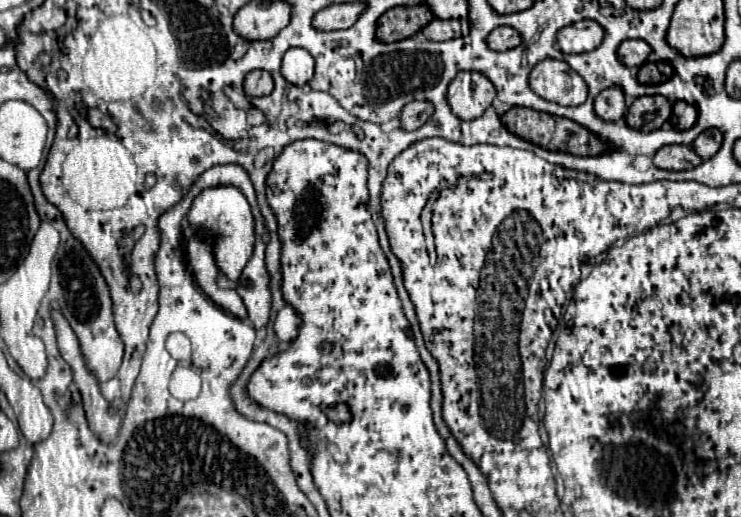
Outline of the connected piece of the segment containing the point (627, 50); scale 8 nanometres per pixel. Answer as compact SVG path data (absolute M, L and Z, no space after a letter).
M625 40L619 46L619 60L625 62L629 68L645 64L647 56L651 54L651 46L645 40Z

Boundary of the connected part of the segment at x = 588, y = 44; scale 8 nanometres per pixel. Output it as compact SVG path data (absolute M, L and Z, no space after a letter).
M581 20L581 22L575 22L575 24L561 30L557 34L555 46L563 52L569 52L569 54L591 52L601 44L603 36L605 36L605 30L599 22Z

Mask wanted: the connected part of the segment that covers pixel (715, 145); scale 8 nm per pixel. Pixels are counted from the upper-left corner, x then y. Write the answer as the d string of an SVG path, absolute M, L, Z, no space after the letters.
M709 128L697 136L697 140L693 142L693 150L703 160L707 160L707 158L717 154L717 150L721 148L721 142L723 142L723 134L717 128Z

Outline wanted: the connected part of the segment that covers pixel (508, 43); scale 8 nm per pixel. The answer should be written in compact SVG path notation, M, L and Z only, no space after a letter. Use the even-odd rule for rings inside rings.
M499 26L489 34L487 42L493 50L509 50L521 44L521 34L511 26Z

